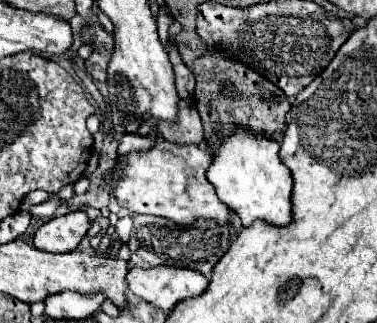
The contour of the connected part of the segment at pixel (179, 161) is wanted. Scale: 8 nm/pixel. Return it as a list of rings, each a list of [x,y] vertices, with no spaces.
[[[159,138],[157,144],[147,152],[129,152],[127,156],[117,156],[115,164],[105,174],[103,186],[111,188],[111,194],[117,198],[119,206],[123,206],[123,208],[127,208],[129,212],[135,212],[135,214],[163,216],[163,218],[173,220],[177,224],[189,224],[199,216],[211,218],[215,222],[229,222],[231,212],[217,198],[213,186],[207,182],[205,172],[207,172],[209,164],[211,164],[209,150],[201,150],[199,146],[181,146],[181,144],[173,144],[173,142]]]

